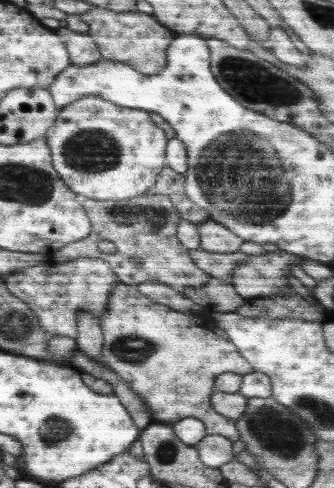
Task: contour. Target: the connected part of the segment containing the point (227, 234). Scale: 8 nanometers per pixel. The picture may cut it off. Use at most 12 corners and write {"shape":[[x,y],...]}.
{"shape":[[210,218],[198,224],[199,249],[234,253],[244,242]]}

